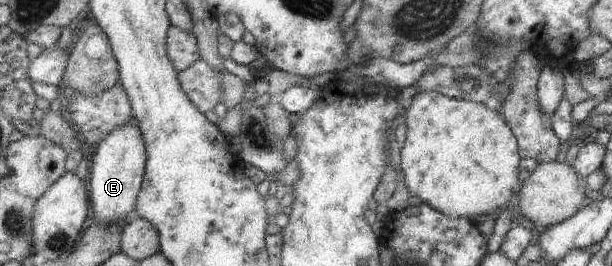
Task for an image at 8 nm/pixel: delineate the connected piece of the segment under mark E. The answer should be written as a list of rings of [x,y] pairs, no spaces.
[[[129,121],[115,127],[99,144],[89,169],[92,192],[93,221],[125,224],[136,217],[136,202],[140,195],[148,164],[144,134],[138,121]]]

